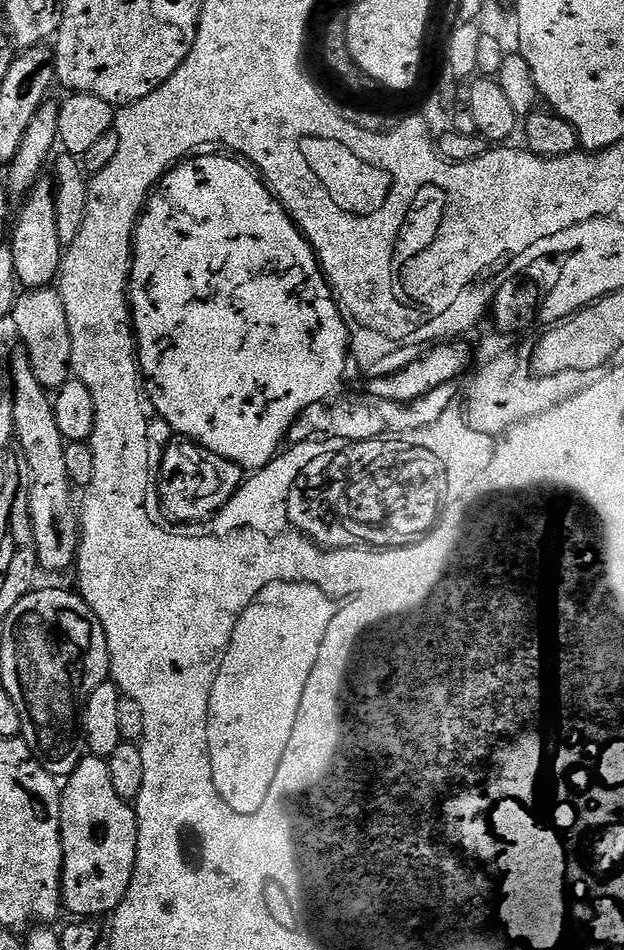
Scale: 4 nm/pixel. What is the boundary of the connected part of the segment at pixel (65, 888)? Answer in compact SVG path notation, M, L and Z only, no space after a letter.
M91 754L85 755L84 760L80 763L80 765L75 768L71 774L63 781L62 791L60 794L60 841L62 842L62 854L64 855L64 883L62 885L62 904L65 909L68 908L73 912L73 917L76 918L96 918L92 916L100 916L105 912L105 914L111 914L116 911L117 906L122 903L124 900L124 895L126 894L126 890L130 886L130 882L132 881L132 871L134 870L134 866L136 865L136 818L138 812L135 807L129 801L123 800L122 798L118 798L117 792L114 791L114 785L110 783L110 770L108 769L108 761L107 759L101 758L99 756L94 756Z

